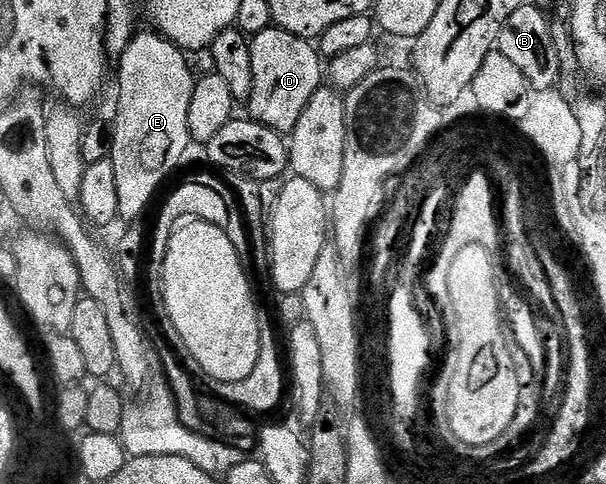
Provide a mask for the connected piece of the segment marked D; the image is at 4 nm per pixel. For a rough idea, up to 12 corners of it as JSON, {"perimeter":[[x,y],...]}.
{"perimeter":[[251,36],[247,114],[290,133],[322,85],[317,44]]}

